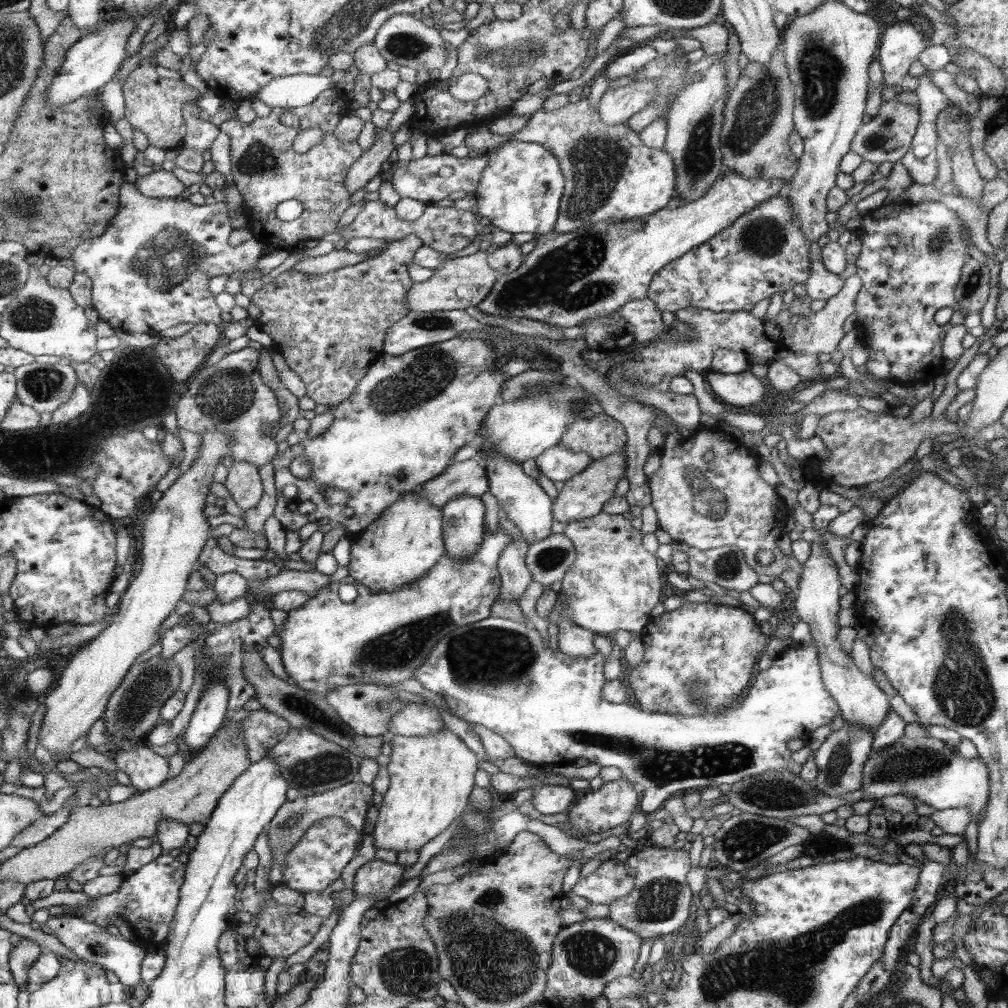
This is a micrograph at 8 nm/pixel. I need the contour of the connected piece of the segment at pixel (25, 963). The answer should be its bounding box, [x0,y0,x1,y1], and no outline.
[11,937,45,999]

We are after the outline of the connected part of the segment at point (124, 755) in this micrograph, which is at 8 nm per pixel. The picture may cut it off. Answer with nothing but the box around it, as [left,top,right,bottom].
[115,743,168,791]

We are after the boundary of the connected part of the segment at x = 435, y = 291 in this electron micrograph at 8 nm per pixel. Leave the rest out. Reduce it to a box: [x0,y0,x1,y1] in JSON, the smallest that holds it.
[407,251,499,312]

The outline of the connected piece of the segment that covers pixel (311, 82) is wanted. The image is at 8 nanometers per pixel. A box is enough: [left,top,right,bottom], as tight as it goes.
[255,73,335,110]

